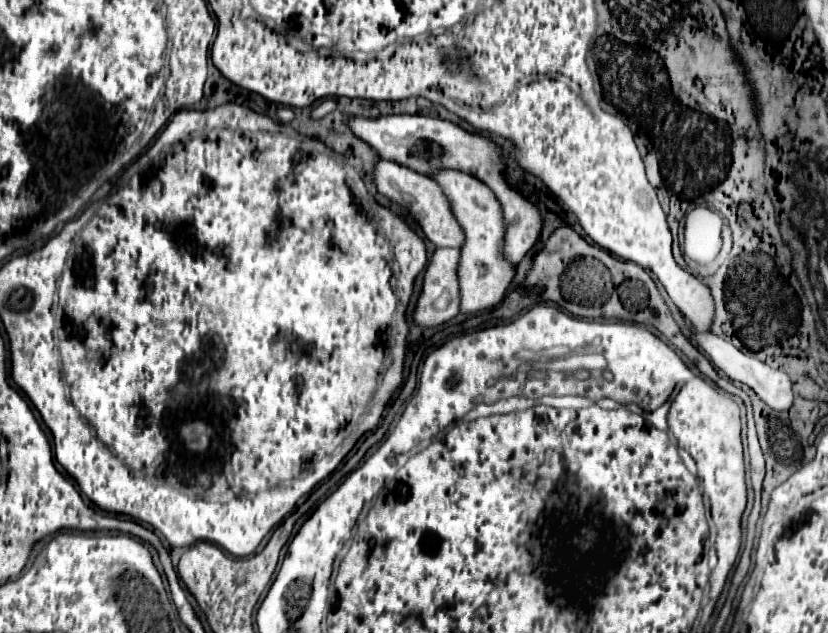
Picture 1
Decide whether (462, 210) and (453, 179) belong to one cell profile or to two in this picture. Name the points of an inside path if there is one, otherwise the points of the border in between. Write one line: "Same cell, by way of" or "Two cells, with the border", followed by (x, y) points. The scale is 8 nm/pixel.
Same cell, by way of (454, 189)

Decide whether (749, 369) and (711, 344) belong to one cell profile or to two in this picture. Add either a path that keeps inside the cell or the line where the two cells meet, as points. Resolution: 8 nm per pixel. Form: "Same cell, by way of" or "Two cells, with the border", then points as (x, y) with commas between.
Same cell, by way of (730, 361)

